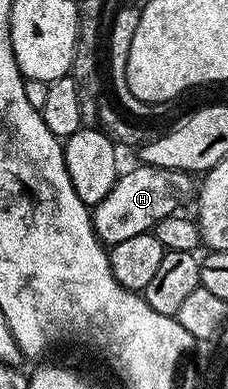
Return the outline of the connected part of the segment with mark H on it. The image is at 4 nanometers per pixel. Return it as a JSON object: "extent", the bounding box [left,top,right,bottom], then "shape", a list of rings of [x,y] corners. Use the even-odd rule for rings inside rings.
{"extent":[92,163,196,247],"shape":[[[141,163],[135,164],[135,169],[130,169],[119,176],[112,187],[112,191],[99,205],[93,206],[92,220],[96,235],[102,240],[103,245],[109,247],[116,243],[124,243],[124,239],[132,239],[132,235],[140,235],[153,230],[154,225],[168,216],[177,214],[186,200],[193,198],[196,193],[196,181],[189,173],[182,173],[178,169],[161,169]]]}

